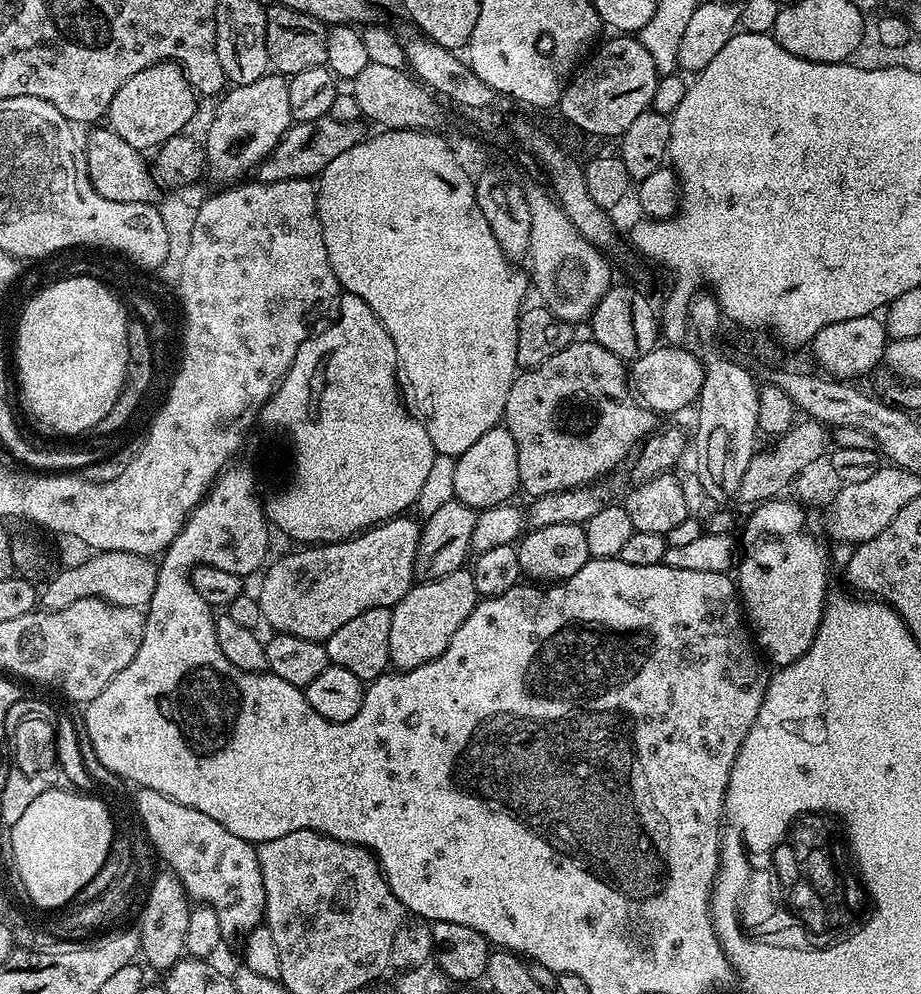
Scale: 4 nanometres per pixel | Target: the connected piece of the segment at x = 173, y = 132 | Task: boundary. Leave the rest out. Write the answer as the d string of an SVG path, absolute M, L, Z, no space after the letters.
M171 62L155 64L146 70L138 70L134 78L122 82L122 90L114 94L108 107L106 124L122 138L122 142L130 142L130 146L141 150L156 150L187 129L184 127L196 116L196 100L198 93L192 89L188 75L180 65Z

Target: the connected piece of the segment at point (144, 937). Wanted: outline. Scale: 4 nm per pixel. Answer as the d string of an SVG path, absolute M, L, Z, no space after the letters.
M163 870L156 877L151 877L146 888L146 895L142 900L140 912L140 950L139 955L144 956L143 963L149 969L160 968L167 970L174 966L185 955L186 922L190 922L190 897L182 882L171 870Z

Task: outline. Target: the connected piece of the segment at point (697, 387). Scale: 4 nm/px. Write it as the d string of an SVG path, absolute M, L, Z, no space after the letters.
M658 346L642 358L631 361L630 364L630 383L633 393L637 400L651 412L663 414L663 412L680 412L683 408L691 409L699 401L702 382L704 381L704 361L699 355L687 352L684 346Z

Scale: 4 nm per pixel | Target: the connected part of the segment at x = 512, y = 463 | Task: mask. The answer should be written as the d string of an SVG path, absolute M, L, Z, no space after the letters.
M507 426L486 430L486 434L482 434L474 446L470 446L470 450L455 457L453 464L456 465L452 468L451 495L471 508L479 510L509 503L513 499L512 495L520 488L518 446Z

